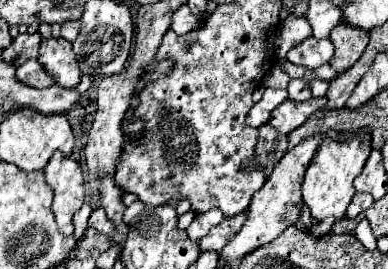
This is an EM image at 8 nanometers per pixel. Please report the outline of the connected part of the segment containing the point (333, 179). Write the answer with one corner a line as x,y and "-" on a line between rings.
351,133
351,137
347,137
345,141
333,141
331,137
325,137
321,141
319,153
315,153
315,157
311,159
303,181
303,199
313,219
323,221
329,215
337,219
345,217
345,209
351,203
351,197
355,195
353,179
361,175
369,153
371,153
371,133
363,133
355,137

